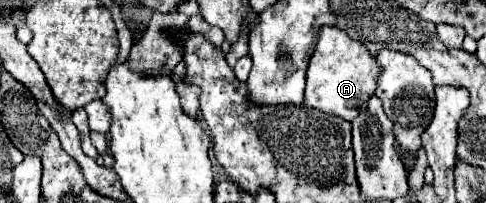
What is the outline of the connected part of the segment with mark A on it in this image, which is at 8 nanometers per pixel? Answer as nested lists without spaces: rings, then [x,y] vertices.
[[[321,27],[315,53],[307,69],[307,87],[303,105],[325,111],[329,115],[337,115],[345,121],[353,121],[365,107],[365,103],[373,97],[379,75],[381,65],[363,43],[353,41],[345,31],[337,27]]]

